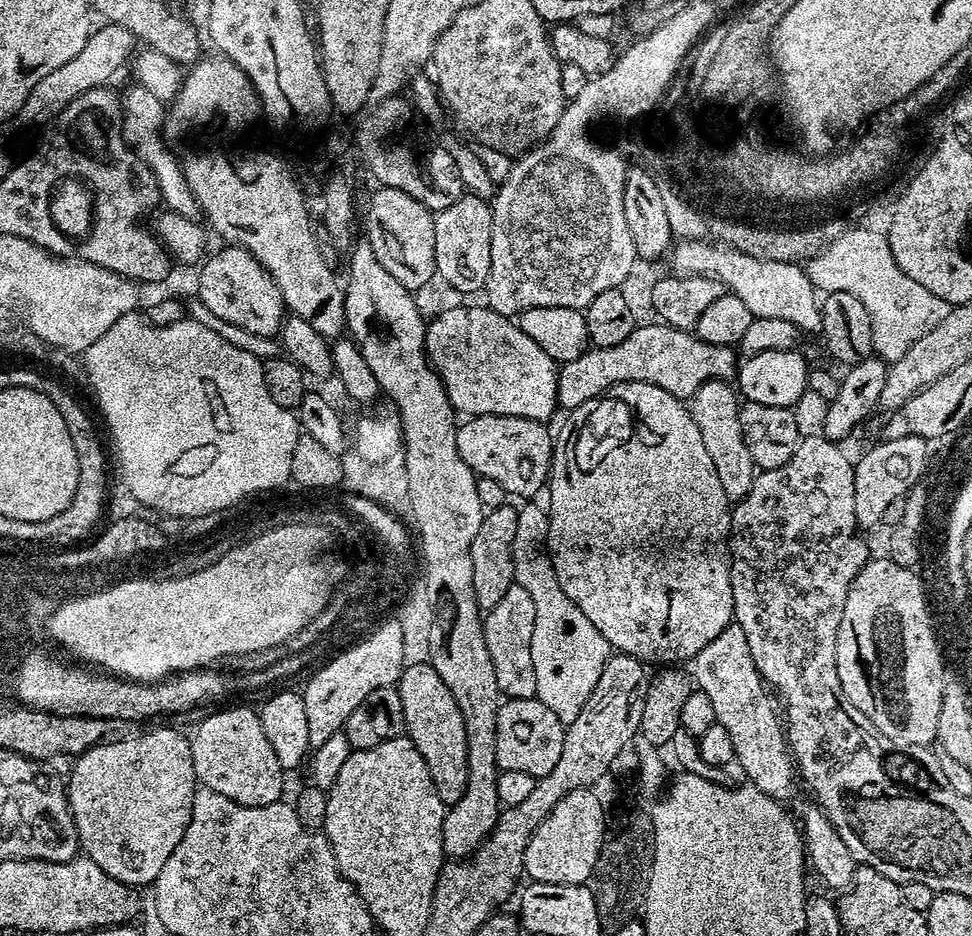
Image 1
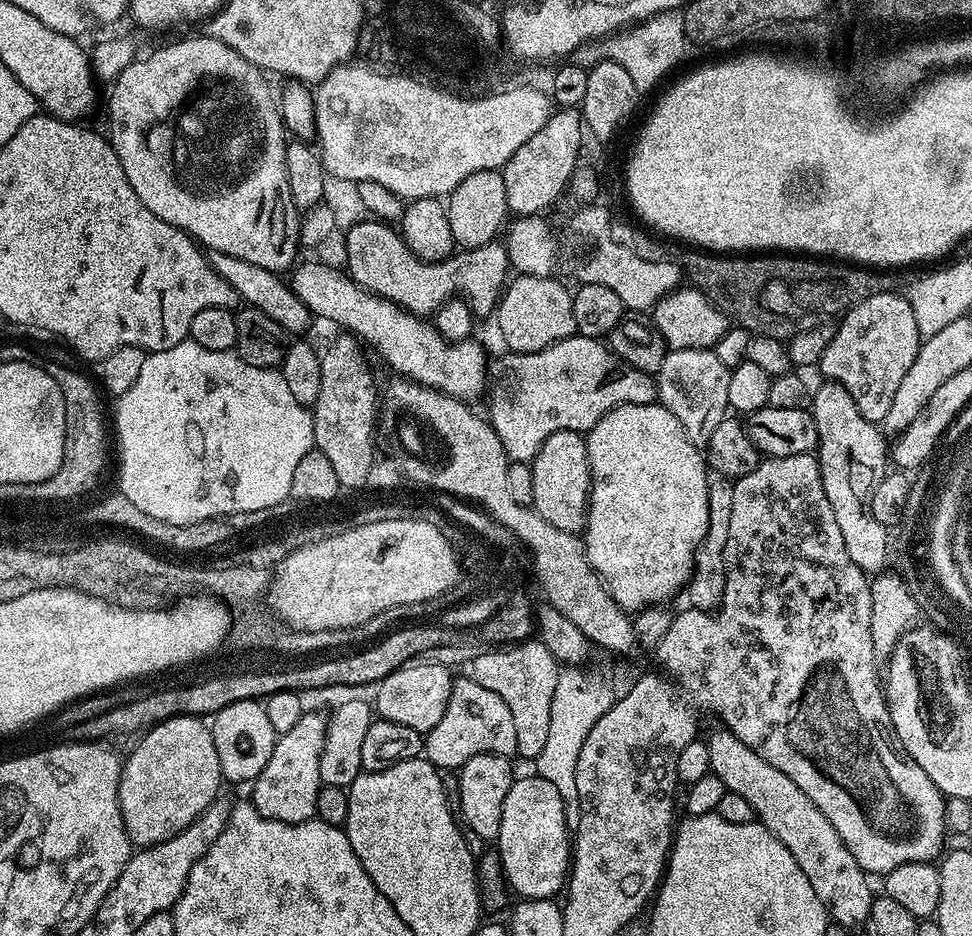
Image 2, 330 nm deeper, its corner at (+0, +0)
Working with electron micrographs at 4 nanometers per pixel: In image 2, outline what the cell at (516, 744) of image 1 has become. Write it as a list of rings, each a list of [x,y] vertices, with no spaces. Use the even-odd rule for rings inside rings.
[[[456,678],[452,681],[450,702],[446,702],[446,714],[442,714],[438,726],[431,728],[424,736],[423,755],[437,770],[459,770],[463,764],[470,762],[470,758],[483,752],[515,757],[517,742],[510,706],[506,706],[494,690],[478,686],[476,680]]]

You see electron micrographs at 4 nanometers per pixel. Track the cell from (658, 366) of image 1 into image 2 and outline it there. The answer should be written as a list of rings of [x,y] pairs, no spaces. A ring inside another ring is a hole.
[[[575,335],[537,352],[508,352],[491,361],[488,366],[486,419],[498,434],[509,461],[531,462],[536,452],[550,434],[558,430],[570,430],[587,434],[604,417],[609,408],[619,404],[657,403],[656,381],[653,373],[643,372],[629,364],[623,364],[612,355],[607,343],[591,336]]]

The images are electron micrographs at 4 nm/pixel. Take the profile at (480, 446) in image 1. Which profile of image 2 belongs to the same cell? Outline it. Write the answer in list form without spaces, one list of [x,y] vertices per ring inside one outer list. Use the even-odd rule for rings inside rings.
[[[558,430],[550,434],[542,442],[542,446],[536,452],[536,456],[530,462],[532,468],[532,500],[531,507],[535,508],[536,513],[550,526],[558,526],[558,530],[579,533],[586,523],[588,515],[588,494],[592,491],[592,471],[588,465],[588,445],[585,437],[578,432],[570,430]]]

